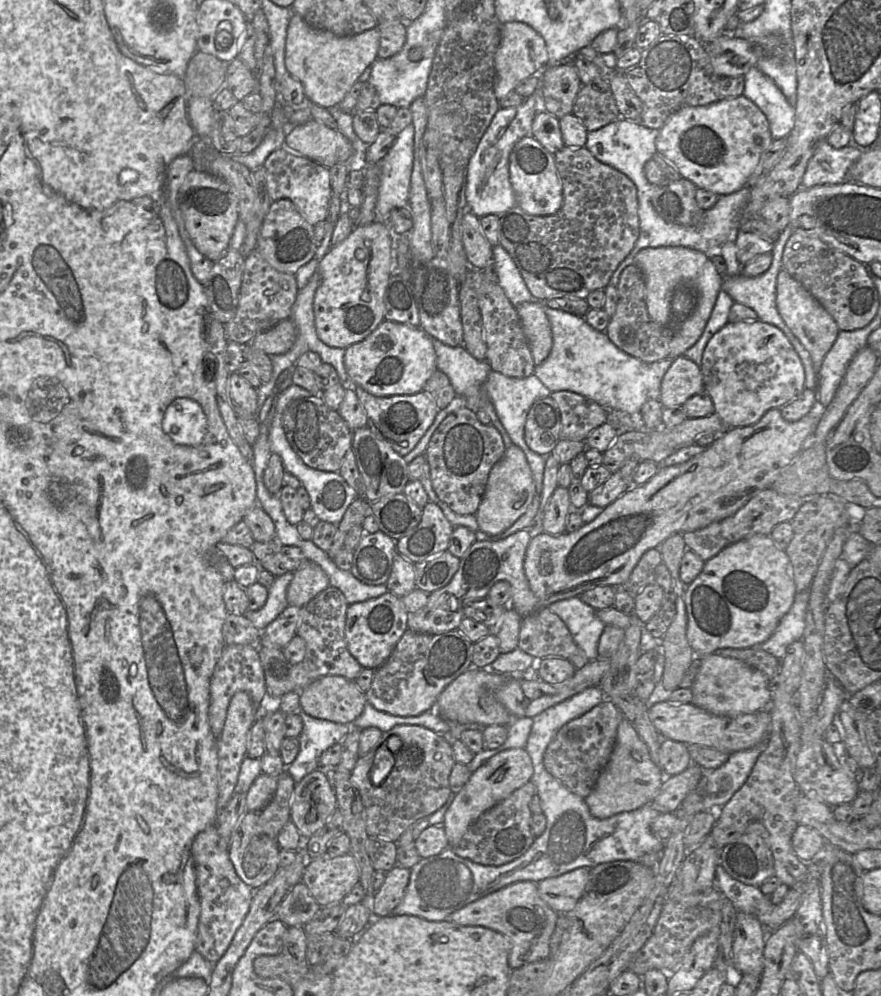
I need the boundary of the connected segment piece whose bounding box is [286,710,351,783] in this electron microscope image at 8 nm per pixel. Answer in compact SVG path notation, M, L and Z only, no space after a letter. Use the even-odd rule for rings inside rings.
M302 710L300 716L303 721L303 729L298 737L300 749L295 760L286 766L295 783L318 769L321 754L330 746L340 743L351 729L351 725L317 719Z

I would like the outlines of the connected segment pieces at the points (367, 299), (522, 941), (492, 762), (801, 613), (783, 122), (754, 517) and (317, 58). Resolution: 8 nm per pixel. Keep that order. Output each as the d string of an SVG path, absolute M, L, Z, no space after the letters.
M384 220L365 226L354 226L340 244L330 250L318 263L320 283L313 301L314 323L318 338L330 347L346 349L372 333L385 319L384 294L391 275L391 253L394 234Z
M521 881L508 885L453 912L448 919L462 926L482 926L504 935L511 943L511 970L550 957L550 939L559 914L540 897L538 883Z
M524 748L502 751L475 770L462 790L455 795L453 802L444 815L442 827L449 847L457 845L469 826L483 813L531 781L532 775L533 764Z
M809 591L797 593L791 609L782 617L772 636L766 642L751 648L761 649L782 660L787 647L803 638L808 600Z
M756 66L744 75L743 95L755 103L766 116L773 140L787 137L793 129L795 121L795 107L792 107L774 81L760 71Z
M770 486L754 495L735 514L723 520L695 531L685 532L683 539L687 549L695 552L702 560L707 561L717 555L725 547L756 534L769 535L779 523L793 519L803 503L803 499L782 495Z
M294 13L290 19L285 47L285 66L298 79L306 97L324 108L339 105L363 71L377 58L380 34L377 27L352 36L338 36L314 28Z

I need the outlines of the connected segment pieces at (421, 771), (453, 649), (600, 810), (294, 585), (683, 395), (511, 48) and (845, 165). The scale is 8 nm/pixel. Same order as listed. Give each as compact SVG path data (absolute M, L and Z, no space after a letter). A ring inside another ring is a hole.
M396 725L383 732L369 752L358 758L350 774L350 782L360 795L369 836L378 836L396 843L411 825L420 819L428 818L447 802L452 792L449 776L456 763L451 741L422 726ZM392 736L401 739L402 748L387 778L381 785L375 786L369 778L374 756L382 744Z
M407 629L388 659L374 670L365 696L375 709L394 716L417 716L435 710L435 702L445 687L472 667L472 645L457 629L429 634Z
M623 718L617 730L617 740L609 762L599 776L593 791L585 798L591 815L606 819L651 804L661 789L665 775L650 757L646 744L635 727Z
M305 561L293 572L287 588L288 604L303 607L328 586L329 579L322 568L315 562Z
M678 356L662 379L659 400L663 407L682 406L702 390L704 385L700 366L685 356Z
M513 21L502 25L501 42L495 54L494 93L498 100L505 98L523 80L539 74L549 65L549 56L544 38L530 25Z
M827 139L821 140L815 147L802 177L800 188L812 188L818 185L840 184L848 180L850 167L859 159L862 149L852 139L840 149L833 148Z

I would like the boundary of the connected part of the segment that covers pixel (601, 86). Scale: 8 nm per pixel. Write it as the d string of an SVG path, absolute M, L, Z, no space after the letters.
M606 77L596 79L589 84L582 84L575 99L572 114L585 126L587 131L598 130L620 118L620 113Z

